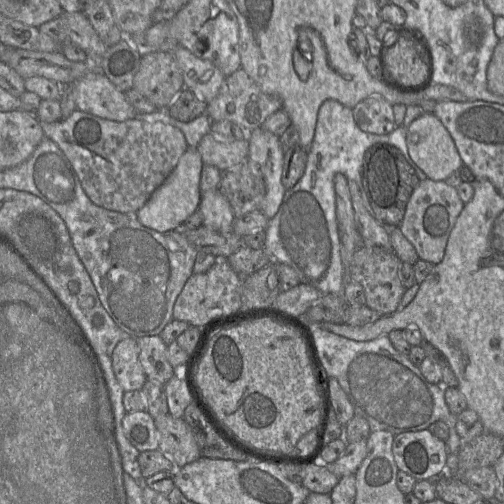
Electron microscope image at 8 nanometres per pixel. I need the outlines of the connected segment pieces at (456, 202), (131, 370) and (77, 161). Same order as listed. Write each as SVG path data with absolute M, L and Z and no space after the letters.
M427 178L419 182L407 204L399 228L416 249L420 260L433 265L443 260L450 233L464 205L457 188L448 185L445 181L433 181Z
M126 337L117 344L112 353L112 368L125 392L141 390L148 380L139 361L139 346L135 338Z
M77 109L66 119L41 122L41 127L70 162L89 199L117 212L141 209L188 149L183 132L171 125L135 119L117 122Z

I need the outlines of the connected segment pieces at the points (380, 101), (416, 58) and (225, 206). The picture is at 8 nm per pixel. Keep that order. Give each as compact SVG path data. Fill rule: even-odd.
M382 97L365 98L352 110L356 124L364 132L385 135L397 127L393 105Z
M401 37L382 56L388 77L401 86L423 84L427 78L428 57L422 45Z
M219 189L205 193L201 198L198 210L203 216L202 226L219 232L232 231L235 215L230 203Z

